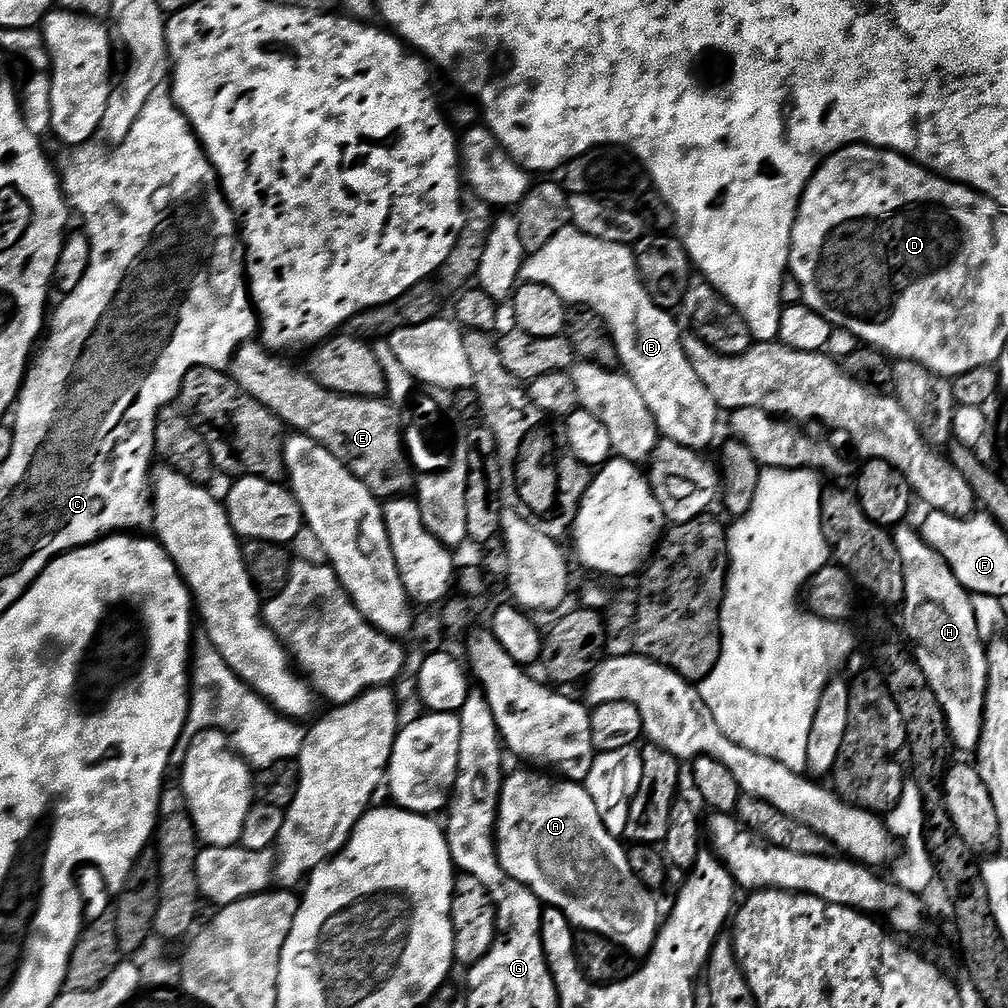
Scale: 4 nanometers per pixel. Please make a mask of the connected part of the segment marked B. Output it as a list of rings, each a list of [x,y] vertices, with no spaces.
[[[566,226],[542,246],[542,250],[531,253],[520,267],[520,280],[529,284],[545,284],[550,290],[557,292],[568,306],[587,306],[597,312],[608,326],[608,332],[616,344],[616,352],[620,356],[623,371],[638,386],[638,394],[646,402],[650,414],[654,418],[661,437],[678,442],[687,448],[705,450],[712,444],[716,436],[716,415],[718,409],[714,398],[706,386],[702,386],[702,378],[694,374],[694,366],[684,352],[682,331],[676,325],[671,311],[657,306],[649,298],[644,283],[636,269],[636,258],[633,249],[626,244],[606,242],[602,238],[590,238],[590,234],[582,234],[577,228]]]

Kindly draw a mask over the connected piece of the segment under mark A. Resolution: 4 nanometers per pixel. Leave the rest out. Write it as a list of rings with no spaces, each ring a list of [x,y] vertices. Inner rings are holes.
[[[536,770],[524,771],[528,772],[516,772],[513,776],[511,773],[500,789],[500,807],[494,833],[500,869],[511,880],[529,888],[547,907],[564,913],[569,925],[597,932],[613,940],[618,947],[625,948],[632,956],[647,957],[662,923],[662,912],[660,916],[660,908],[656,905],[657,897],[644,888],[642,882],[638,882],[636,868],[624,853],[625,845],[617,837],[611,836],[606,826],[602,826],[598,806],[594,806],[594,798],[590,798],[587,787],[574,780],[549,778]]]

